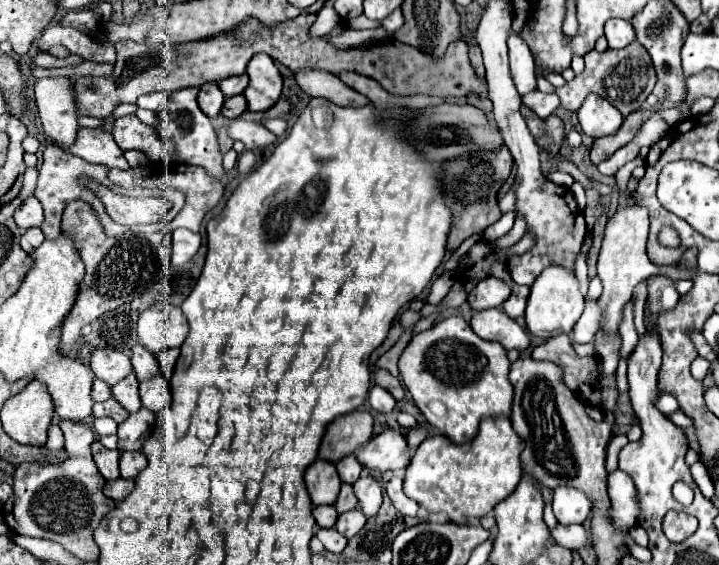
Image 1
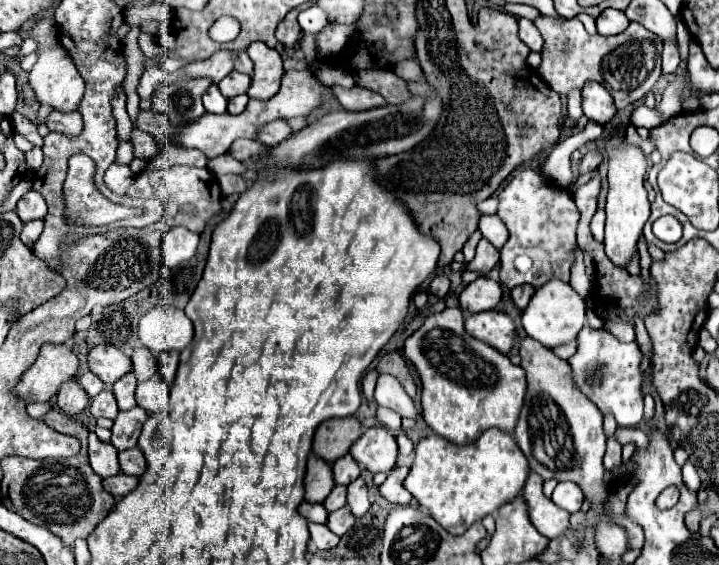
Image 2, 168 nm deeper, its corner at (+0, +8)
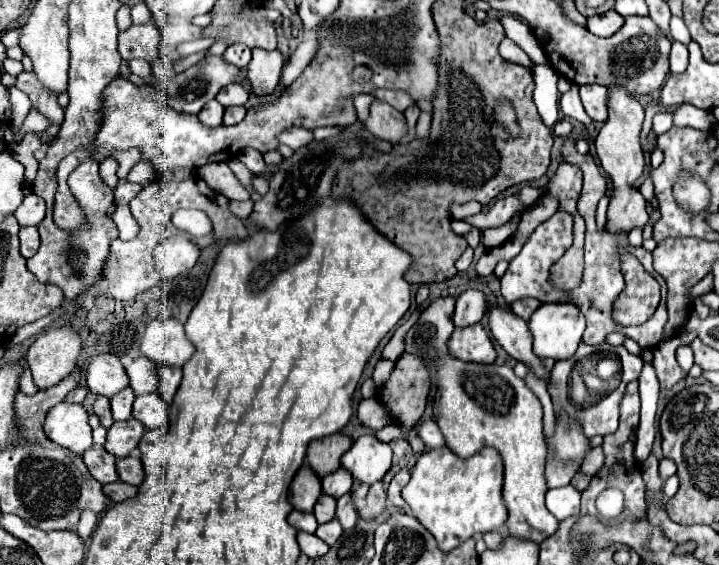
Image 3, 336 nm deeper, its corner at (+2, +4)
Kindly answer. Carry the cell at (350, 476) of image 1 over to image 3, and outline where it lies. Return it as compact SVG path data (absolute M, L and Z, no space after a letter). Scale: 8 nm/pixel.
M338 468L336 472L332 472L332 474L322 478L322 490L324 490L324 494L340 498L340 496L350 492L352 482L354 482L352 474L346 468Z

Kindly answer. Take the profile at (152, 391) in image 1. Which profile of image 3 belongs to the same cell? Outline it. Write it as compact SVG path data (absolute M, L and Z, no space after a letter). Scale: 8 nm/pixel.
M158 392L136 396L132 416L140 420L146 428L160 428L168 422L168 404L160 400Z

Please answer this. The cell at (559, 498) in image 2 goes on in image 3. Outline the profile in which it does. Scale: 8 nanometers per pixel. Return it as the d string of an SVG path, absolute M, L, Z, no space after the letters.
M572 484L552 488L552 490L546 492L546 506L558 520L566 520L568 516L578 514L578 510L580 510L580 492Z

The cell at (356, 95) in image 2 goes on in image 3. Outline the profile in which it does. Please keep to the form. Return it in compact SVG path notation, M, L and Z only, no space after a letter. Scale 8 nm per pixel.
M372 100L370 104L370 114L364 120L364 128L374 134L380 140L388 140L392 144L400 142L406 136L406 122L404 122L404 114L394 110L390 104L380 102L380 100Z

